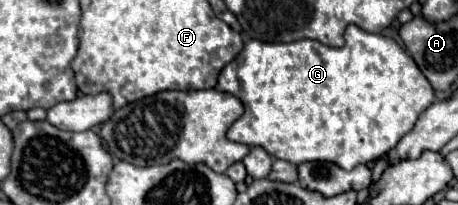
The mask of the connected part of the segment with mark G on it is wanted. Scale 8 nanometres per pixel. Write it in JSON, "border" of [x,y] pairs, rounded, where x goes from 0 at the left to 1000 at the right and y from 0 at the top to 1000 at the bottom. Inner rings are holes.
{"border":[[[760,122],[755,161],[751,161],[751,190],[755,190],[755,210],[747,229],[716,229],[716,220],[707,220],[699,200],[681,200],[681,190],[659,190],[659,200],[638,200],[638,210],[576,210],[576,200],[559,200],[559,190],[541,200],[533,220],[528,259],[485,337],[485,356],[476,376],[476,415],[472,415],[476,444],[493,444],[493,454],[515,463],[537,522],[524,590],[515,590],[502,620],[498,678],[515,688],[515,698],[533,698],[533,707],[568,707],[590,756],[598,756],[607,776],[620,776],[620,785],[633,785],[642,805],[655,805],[664,785],[721,785],[721,795],[742,805],[747,824],[773,824],[777,805],[799,805],[799,795],[812,795],[812,785],[825,785],[825,776],[843,766],[843,746],[852,727],[860,727],[865,698],[900,629],[913,561],[952,493],[948,434],[943,434],[939,395],[926,376],[926,356],[913,337],[904,288],[856,180],[799,161],[782,122]]]}

